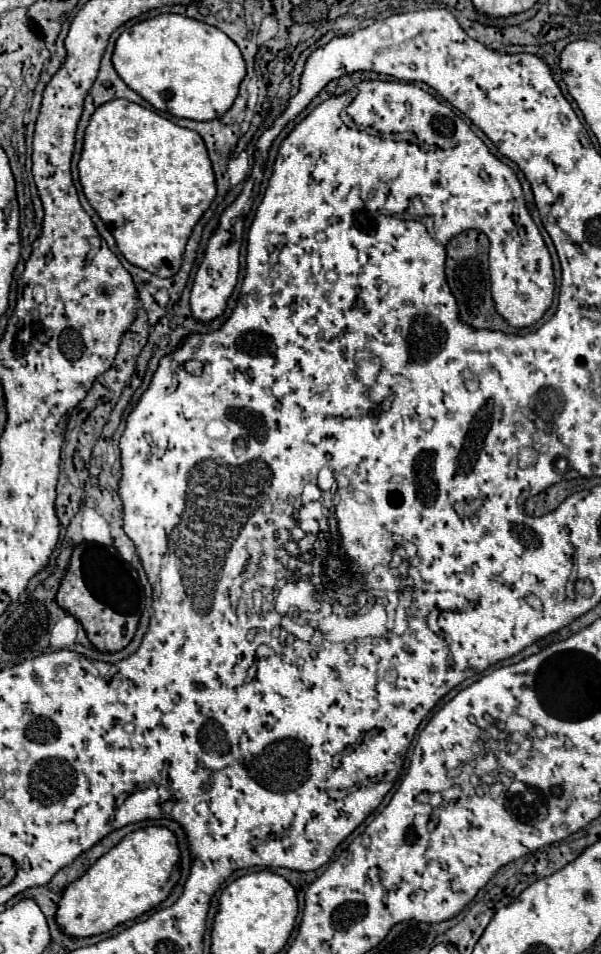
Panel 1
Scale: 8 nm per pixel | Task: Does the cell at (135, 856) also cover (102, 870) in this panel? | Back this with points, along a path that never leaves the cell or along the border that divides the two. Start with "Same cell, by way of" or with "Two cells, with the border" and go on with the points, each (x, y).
Same cell, by way of (109, 860)

